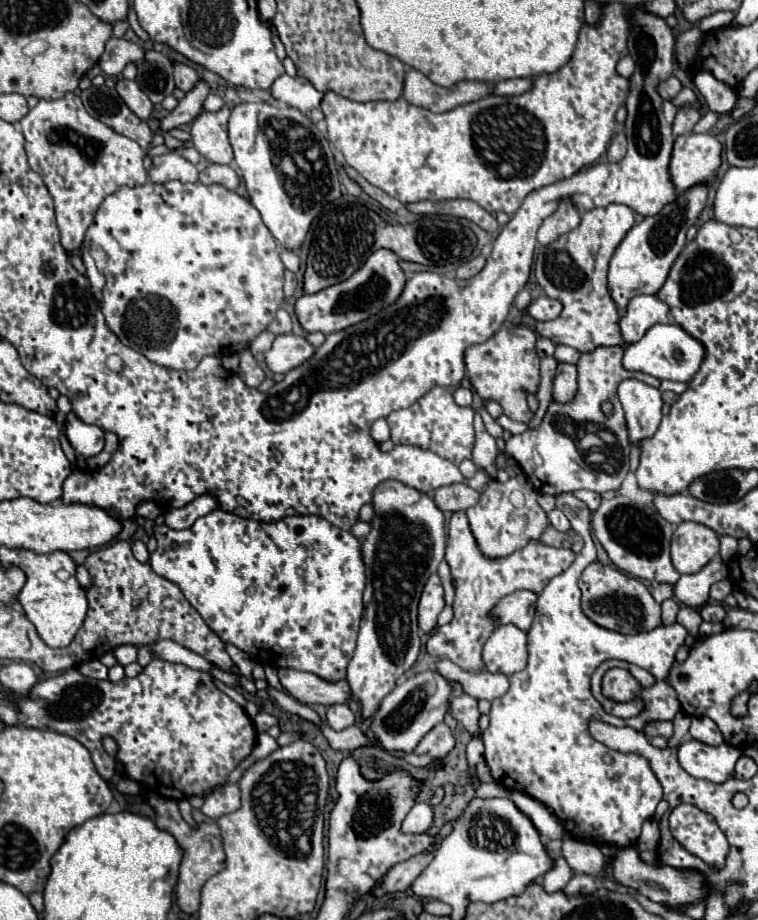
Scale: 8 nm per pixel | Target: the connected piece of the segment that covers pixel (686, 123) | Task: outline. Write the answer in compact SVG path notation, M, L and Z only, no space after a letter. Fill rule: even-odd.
M681 106L677 116L675 116L675 124L673 124L673 136L681 136L693 130L693 126L699 120L699 112L693 106Z

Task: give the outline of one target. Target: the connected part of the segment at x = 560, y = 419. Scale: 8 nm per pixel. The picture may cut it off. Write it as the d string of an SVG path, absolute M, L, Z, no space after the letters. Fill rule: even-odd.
M599 346L593 352L581 354L577 362L577 376L579 376L579 388L575 392L575 398L571 402L551 402L541 424L525 430L523 434L511 436L505 442L507 454L521 466L529 482L535 486L541 494L563 494L563 492L575 492L575 490L593 490L597 494L617 490L623 482L623 478L629 472L629 434L625 424L625 414L619 404L619 398L615 394L619 382L625 378L625 368L621 364L625 348L623 346ZM603 402L613 402L613 416L605 416L601 410Z

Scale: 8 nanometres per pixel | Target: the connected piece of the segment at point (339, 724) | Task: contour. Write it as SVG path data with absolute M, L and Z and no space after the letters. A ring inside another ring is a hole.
M333 704L327 708L327 724L333 730L343 730L347 726L353 726L353 722L355 722L355 714L347 704Z

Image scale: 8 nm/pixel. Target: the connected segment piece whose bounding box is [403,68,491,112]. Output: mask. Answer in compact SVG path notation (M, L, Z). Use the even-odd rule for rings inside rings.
M409 68L403 82L403 98L409 104L427 108L431 112L449 112L467 102L481 100L491 94L491 86L485 82L457 82L451 88L441 88L433 84L419 70Z

